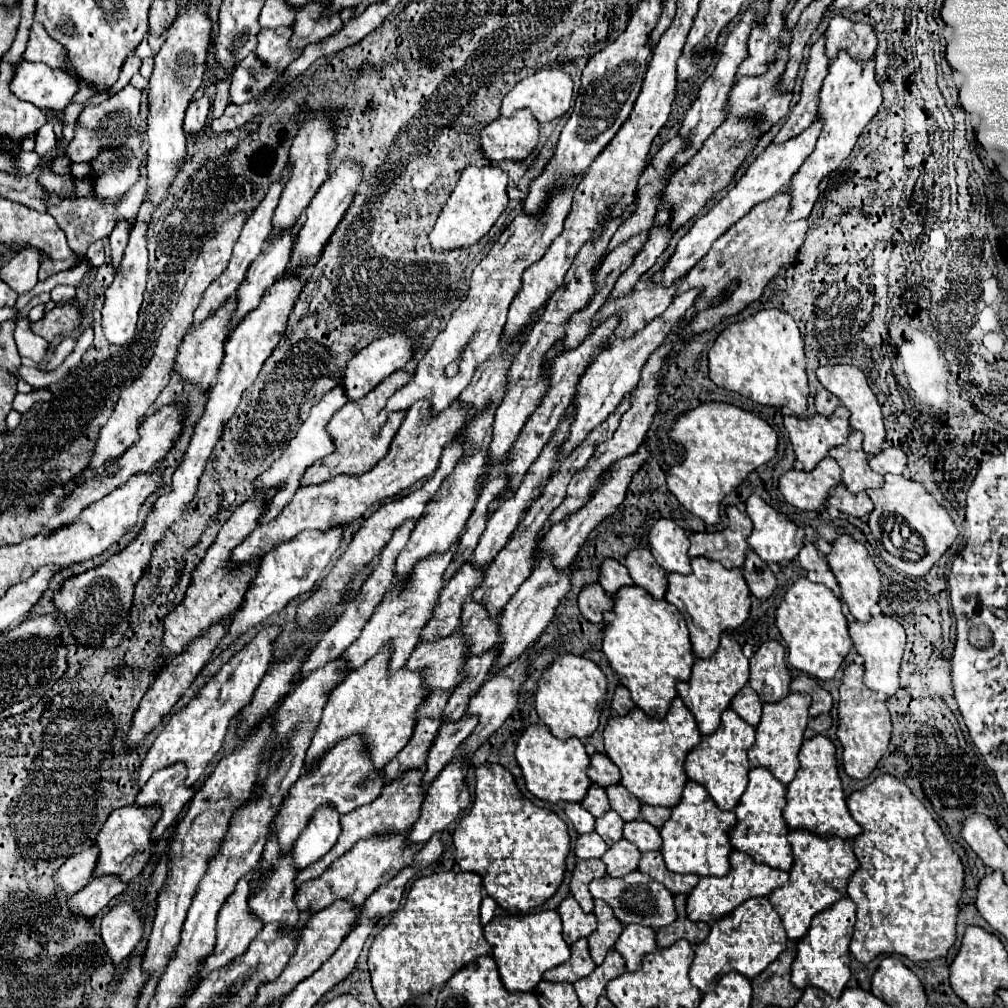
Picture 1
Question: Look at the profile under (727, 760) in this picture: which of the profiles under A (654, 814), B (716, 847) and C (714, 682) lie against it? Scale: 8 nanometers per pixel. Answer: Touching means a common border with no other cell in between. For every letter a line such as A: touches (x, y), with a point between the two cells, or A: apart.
A: apart
B: touches (710, 796)
C: touches (719, 726)

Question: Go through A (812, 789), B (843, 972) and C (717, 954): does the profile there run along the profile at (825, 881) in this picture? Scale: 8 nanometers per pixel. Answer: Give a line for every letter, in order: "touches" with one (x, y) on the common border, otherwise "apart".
A: touches (820, 835)
B: touches (819, 912)
C: touches (779, 917)

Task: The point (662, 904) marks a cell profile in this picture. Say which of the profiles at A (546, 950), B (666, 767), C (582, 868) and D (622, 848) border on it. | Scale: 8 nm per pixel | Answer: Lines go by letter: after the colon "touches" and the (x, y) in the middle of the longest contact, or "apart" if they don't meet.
A: apart
B: apart
C: touches (590, 882)
D: touches (620, 876)

